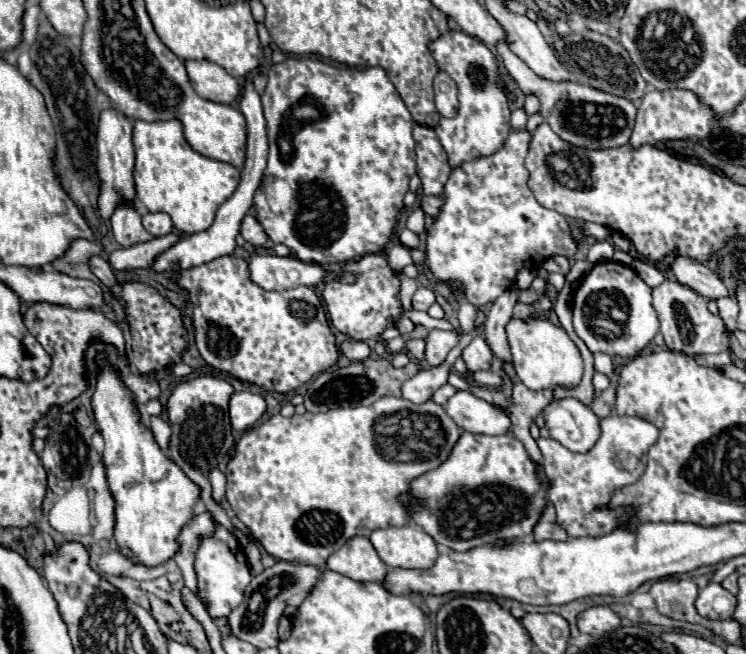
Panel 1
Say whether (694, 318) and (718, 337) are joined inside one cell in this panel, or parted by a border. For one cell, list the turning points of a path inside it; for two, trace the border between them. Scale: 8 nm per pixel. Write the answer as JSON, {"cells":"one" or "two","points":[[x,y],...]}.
{"cells":"one","points":[[710,322]]}

